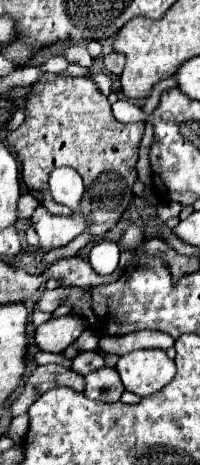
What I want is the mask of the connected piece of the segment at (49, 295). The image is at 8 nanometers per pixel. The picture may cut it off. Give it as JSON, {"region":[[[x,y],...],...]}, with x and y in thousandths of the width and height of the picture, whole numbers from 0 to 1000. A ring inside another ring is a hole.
{"region":[[[275,619],[275,624],[225,624],[215,637],[175,649],[175,667],[205,667],[205,671],[265,671],[305,645],[325,637],[325,619]]]}

